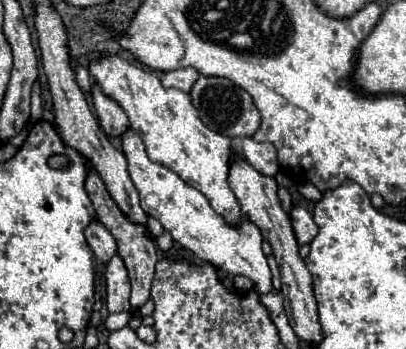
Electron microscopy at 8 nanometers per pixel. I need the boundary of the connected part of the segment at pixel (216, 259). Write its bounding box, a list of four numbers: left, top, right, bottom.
[123,130,273,294]

